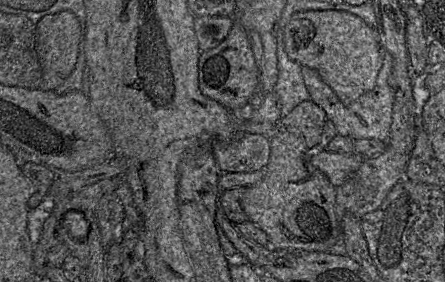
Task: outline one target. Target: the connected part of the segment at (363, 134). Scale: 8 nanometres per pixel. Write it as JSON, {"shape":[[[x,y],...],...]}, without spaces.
{"shape":[[[383,49],[383,64],[374,88],[348,105],[340,101],[334,91],[321,79],[316,70],[302,66],[302,76],[310,95],[310,100],[324,110],[327,120],[333,123],[337,135],[351,139],[375,139],[387,142],[390,135],[392,108],[395,99],[394,89],[390,85],[392,70],[393,57],[388,51]]]}

